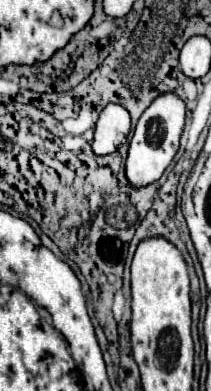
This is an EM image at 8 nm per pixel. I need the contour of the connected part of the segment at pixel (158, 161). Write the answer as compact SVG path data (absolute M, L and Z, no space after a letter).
M174 94L158 96L140 116L134 136L130 140L128 158L126 158L126 178L132 188L144 188L148 184L154 184L160 180L168 164L174 160L178 146L180 146L180 134L184 128L186 118L186 106L180 98Z

